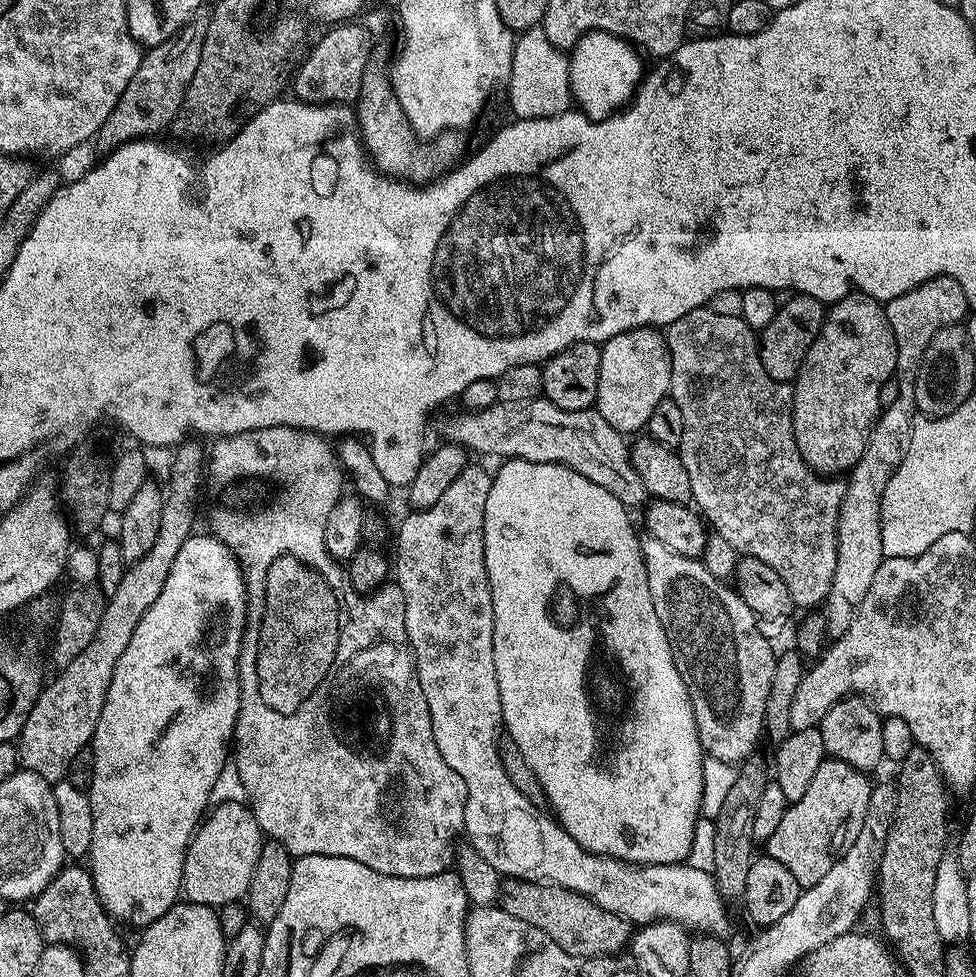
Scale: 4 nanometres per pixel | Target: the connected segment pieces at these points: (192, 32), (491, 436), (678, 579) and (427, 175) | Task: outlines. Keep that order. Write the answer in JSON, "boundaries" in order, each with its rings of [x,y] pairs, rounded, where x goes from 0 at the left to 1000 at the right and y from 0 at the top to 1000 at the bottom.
{"boundaries":[[[[198,18],[170,43],[151,50],[143,58],[141,76],[133,80],[133,88],[125,92],[125,100],[121,100],[121,108],[113,115],[113,121],[99,133],[96,148],[102,158],[110,158],[116,151],[124,151],[135,143],[159,140],[168,130],[179,124],[189,107],[189,97],[195,88],[195,80],[199,80],[199,72],[203,72],[203,59],[207,59],[207,43],[211,39],[213,20]]],[[[554,407],[543,411],[509,411],[492,421],[475,420],[472,423],[472,426],[467,426],[460,432],[458,449],[464,454],[473,455],[481,464],[493,463],[496,467],[512,467],[511,469],[556,475],[578,475],[584,481],[605,489],[605,493],[617,497],[617,502],[625,502],[625,506],[629,506],[629,510],[633,510],[633,514],[637,514],[644,522],[651,522],[652,519],[655,521],[661,515],[662,505],[658,489],[654,489],[648,476],[645,454],[644,451],[639,451],[642,450],[640,443],[629,440],[629,436],[625,436],[625,432],[621,432],[621,428],[617,428],[617,424],[610,417],[600,420],[576,420],[563,409]]],[[[663,547],[656,549],[656,562],[662,579],[666,612],[670,616],[670,628],[674,628],[678,645],[682,645],[691,682],[705,704],[707,723],[722,775],[731,774],[745,782],[757,783],[776,769],[779,747],[784,746],[785,719],[789,714],[796,668],[791,667],[790,657],[779,648],[780,640],[768,620],[760,616],[758,607],[743,595],[734,594],[720,575],[691,567],[691,563],[674,555],[674,551]]],[[[382,63],[377,67],[375,76],[371,80],[371,92],[369,101],[364,103],[363,114],[369,129],[369,142],[373,144],[373,151],[377,156],[377,162],[397,180],[404,180],[419,186],[442,186],[455,179],[468,167],[467,159],[471,156],[470,138],[452,137],[442,145],[431,145],[426,136],[423,135],[413,114],[410,112],[409,104],[402,94],[399,75],[387,68],[388,64]]]]}

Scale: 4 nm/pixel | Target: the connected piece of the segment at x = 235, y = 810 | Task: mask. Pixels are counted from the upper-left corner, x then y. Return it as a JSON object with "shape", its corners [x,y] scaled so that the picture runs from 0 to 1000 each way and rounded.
{"shape":[[[253,822],[218,826],[193,863],[184,904],[188,920],[222,931],[241,921],[249,922],[254,916],[267,863],[266,846]]]}

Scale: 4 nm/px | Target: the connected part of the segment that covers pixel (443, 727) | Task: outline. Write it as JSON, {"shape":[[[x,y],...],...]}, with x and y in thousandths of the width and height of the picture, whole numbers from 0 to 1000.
{"shape":[[[488,473],[481,474],[473,485],[469,485],[469,489],[465,489],[465,494],[458,499],[457,506],[453,506],[453,510],[449,510],[449,514],[445,514],[445,518],[419,523],[419,528],[410,536],[410,546],[407,549],[405,546],[404,549],[404,555],[406,551],[404,597],[410,601],[416,612],[416,649],[422,667],[426,671],[428,698],[432,702],[436,723],[441,723],[441,739],[445,747],[445,759],[449,759],[449,768],[453,772],[453,776],[457,776],[457,784],[461,784],[461,788],[465,788],[477,805],[480,816],[475,822],[475,852],[477,857],[480,856],[478,863],[486,870],[490,870],[490,874],[494,874],[494,878],[498,878],[498,882],[502,882],[502,886],[506,886],[506,890],[512,894],[513,898],[570,905],[573,909],[579,909],[585,913],[590,913],[594,917],[599,917],[602,921],[608,921],[610,925],[617,927],[617,931],[629,933],[633,938],[638,938],[644,944],[653,942],[651,945],[656,948],[669,942],[689,942],[692,946],[696,946],[698,950],[708,952],[713,956],[742,956],[742,953],[746,950],[746,933],[742,930],[744,922],[738,917],[737,911],[734,909],[731,894],[712,889],[704,882],[653,886],[628,880],[625,876],[610,876],[607,872],[601,872],[558,828],[548,827],[538,815],[531,813],[530,807],[523,801],[523,796],[518,796],[518,788],[514,788],[514,776],[512,775],[514,719],[510,706],[510,690],[506,686],[506,616],[502,608],[502,592],[498,588],[498,575],[496,574],[496,523],[498,522],[498,506],[502,506],[504,489],[505,484],[503,482],[499,483],[498,480],[491,479]]]}

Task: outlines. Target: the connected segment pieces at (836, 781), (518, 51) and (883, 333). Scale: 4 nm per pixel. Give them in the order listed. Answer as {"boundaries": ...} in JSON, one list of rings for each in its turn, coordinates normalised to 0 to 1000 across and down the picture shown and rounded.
{"boundaries":[[[[844,777],[838,784],[838,792],[834,792],[834,796],[830,799],[826,813],[810,820],[805,833],[801,833],[801,841],[797,841],[793,854],[789,854],[789,858],[785,861],[785,875],[793,878],[793,882],[801,882],[801,886],[805,886],[809,895],[814,895],[821,910],[834,907],[834,903],[839,903],[849,893],[850,886],[855,886],[855,882],[859,882],[859,878],[866,876],[871,866],[875,866],[885,844],[885,838],[889,835],[893,803],[890,791],[881,790],[862,778]]],[[[556,28],[544,29],[528,38],[526,66],[518,87],[520,106],[525,110],[524,118],[528,122],[555,121],[558,123],[581,115],[587,110],[584,76],[579,61],[579,54],[568,48],[564,39],[559,39]]],[[[874,298],[872,301],[864,303],[862,307],[858,307],[856,311],[845,318],[842,334],[838,338],[830,358],[826,358],[826,366],[822,371],[822,375],[818,379],[816,388],[811,393],[811,439],[814,440],[814,452],[818,456],[822,469],[832,482],[841,485],[865,485],[881,472],[883,465],[887,461],[887,452],[889,451],[891,440],[898,434],[898,428],[903,423],[900,414],[900,399],[903,398],[904,391],[916,385],[919,366],[920,358],[916,350],[916,342],[912,338],[912,330],[908,325],[906,311],[903,308],[898,307],[894,303],[886,303],[883,299]]]]}

